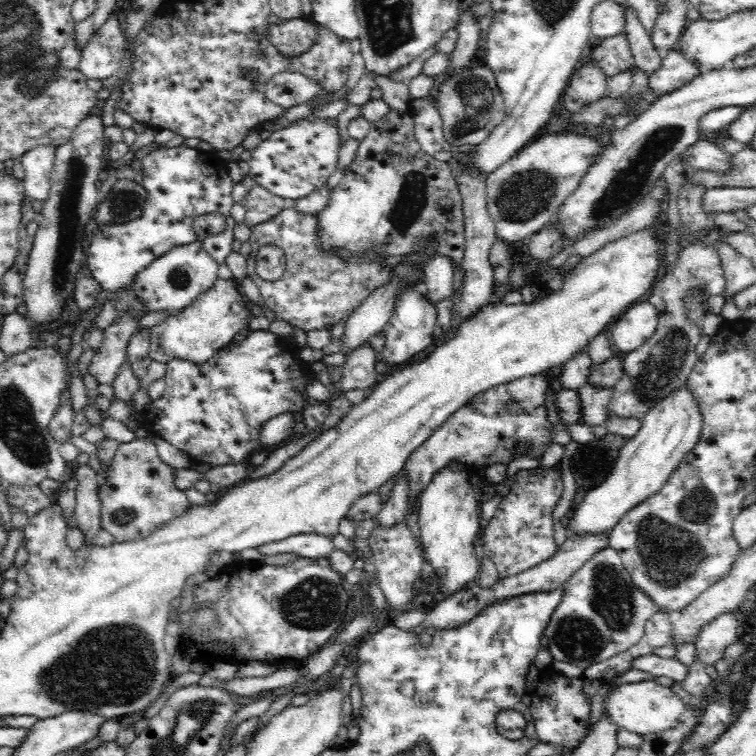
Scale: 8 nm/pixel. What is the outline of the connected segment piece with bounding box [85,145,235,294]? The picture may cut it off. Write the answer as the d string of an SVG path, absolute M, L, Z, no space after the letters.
M182 145L176 148L157 147L142 157L141 167L144 173L142 187L148 189L148 200L142 216L126 224L104 228L99 233L87 235L86 265L94 281L109 294L130 288L134 278L151 262L166 254L174 247L198 241L192 231L193 218L208 212L222 214L226 218L224 231L208 236L200 246L220 265L234 242L235 222L230 213L235 204L231 197L233 181L225 162L221 162L214 153L197 153Z

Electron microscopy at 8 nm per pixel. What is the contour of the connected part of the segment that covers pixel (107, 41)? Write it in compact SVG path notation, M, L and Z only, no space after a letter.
M125 7L116 8L108 20L88 40L77 70L86 78L104 80L113 76L124 58L121 18Z

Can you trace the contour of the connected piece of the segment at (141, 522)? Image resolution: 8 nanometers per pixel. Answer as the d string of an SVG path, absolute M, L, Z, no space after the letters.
M150 436L119 444L105 483L99 490L101 528L114 535L115 542L146 539L161 525L185 515L193 504L174 483L174 469L162 462Z

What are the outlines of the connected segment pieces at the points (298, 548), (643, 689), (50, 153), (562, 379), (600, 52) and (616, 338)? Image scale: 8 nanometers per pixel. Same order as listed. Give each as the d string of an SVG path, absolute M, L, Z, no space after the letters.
M294 534L278 542L268 542L256 546L262 558L266 556L276 556L276 554L286 554L294 552L306 558L329 558L330 552L334 550L334 544L321 534Z
M641 681L612 688L605 698L602 715L608 716L608 719L614 721L614 725L618 725L618 728L646 734L674 728L678 718L687 708L669 687L661 686L655 681Z
M43 145L35 147L25 154L18 162L25 171L23 188L30 200L44 201L49 194L49 179L55 162L56 147Z
M586 350L574 355L555 372L551 382L553 388L573 391L580 388L586 383L591 363L591 358L588 357Z
M623 32L601 40L601 43L593 47L592 55L597 59L599 68L604 71L607 78L616 76L628 69L632 69L635 66L635 58L631 53L631 48L628 42L628 37Z
M645 300L633 303L608 328L611 344L620 352L630 352L642 346L654 334L658 313Z

